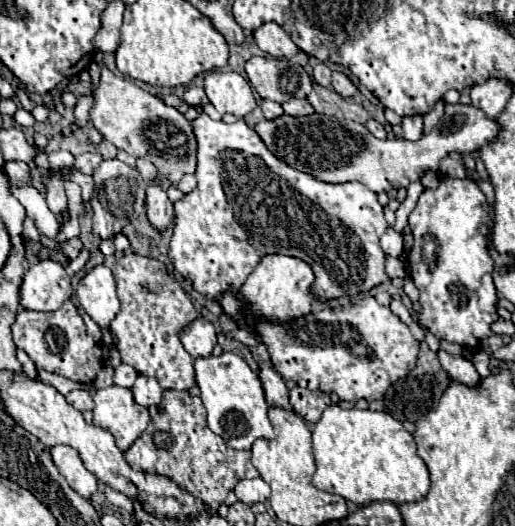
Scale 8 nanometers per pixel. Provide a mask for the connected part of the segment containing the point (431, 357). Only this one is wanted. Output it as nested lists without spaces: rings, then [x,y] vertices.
[[[423,341],[421,343],[421,351],[419,351],[419,361],[415,365],[413,371],[409,371],[409,375],[405,379],[399,379],[397,383],[393,383],[393,387],[389,387],[389,391],[385,393],[383,397],[383,405],[385,405],[385,411],[389,415],[397,415],[397,419],[401,423],[405,421],[411,421],[415,423],[421,415],[429,413],[433,407],[437,407],[441,395],[445,393],[445,389],[449,387],[451,383],[451,377],[449,373],[441,367],[437,355],[427,347],[427,343]]]

